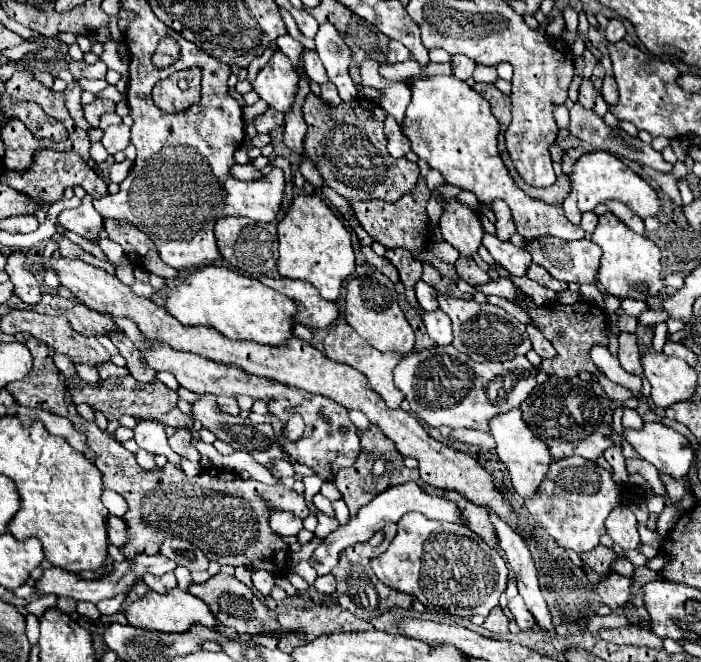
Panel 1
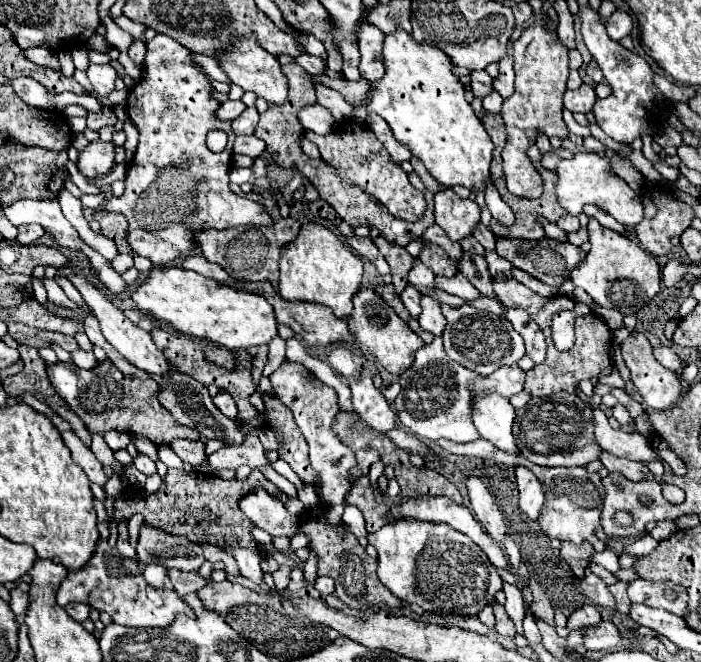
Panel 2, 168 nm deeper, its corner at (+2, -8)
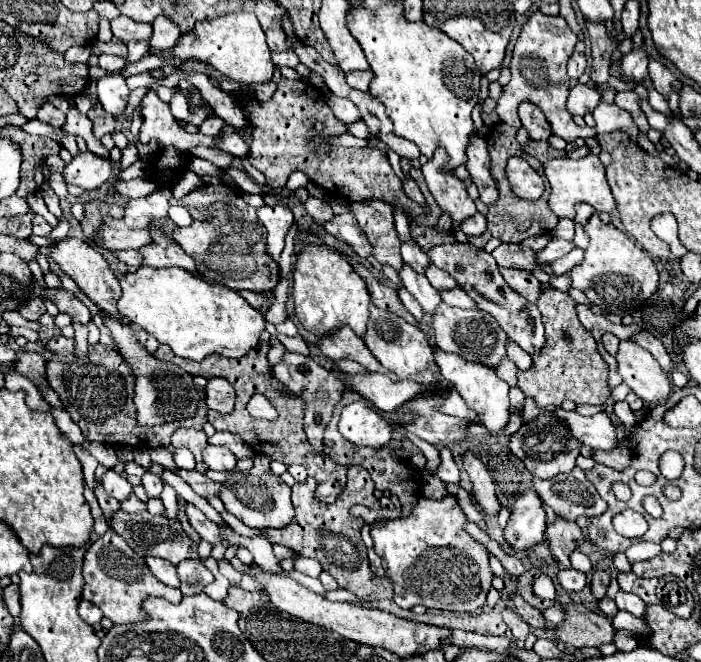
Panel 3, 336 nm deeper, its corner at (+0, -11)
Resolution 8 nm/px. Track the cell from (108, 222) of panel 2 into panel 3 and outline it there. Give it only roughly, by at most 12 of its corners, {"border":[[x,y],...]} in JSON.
{"border":[[100,199],[84,203],[82,233],[92,239],[102,219],[120,219],[124,209]]}

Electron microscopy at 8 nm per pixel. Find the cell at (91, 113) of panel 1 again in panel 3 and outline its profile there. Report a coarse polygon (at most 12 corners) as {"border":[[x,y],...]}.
{"border":[[100,103],[88,111],[96,139],[118,133],[122,123]]}

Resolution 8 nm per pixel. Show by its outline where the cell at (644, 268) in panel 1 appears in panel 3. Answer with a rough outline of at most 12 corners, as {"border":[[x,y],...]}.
{"border":[[598,215],[572,287],[620,317],[658,289],[650,255]]}

